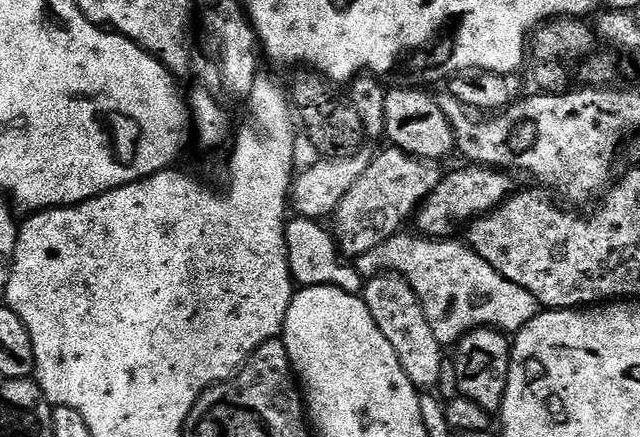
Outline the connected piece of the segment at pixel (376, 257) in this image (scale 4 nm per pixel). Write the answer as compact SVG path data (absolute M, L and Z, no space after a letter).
M398 233L392 235L387 241L375 245L373 251L368 251L362 255L356 256L355 263L359 270L365 274L365 277L372 277L381 272L396 273L403 275L405 280L415 289L419 301L423 305L423 313L427 313L427 321L439 337L442 345L456 344L457 340L469 331L474 331L480 327L491 327L494 331L503 331L506 333L516 333L522 331L534 317L539 313L539 305L527 289L515 285L515 281L507 281L479 253L475 253L472 247L464 242L453 243L457 241L438 241L432 237L422 237L420 234L405 235Z

